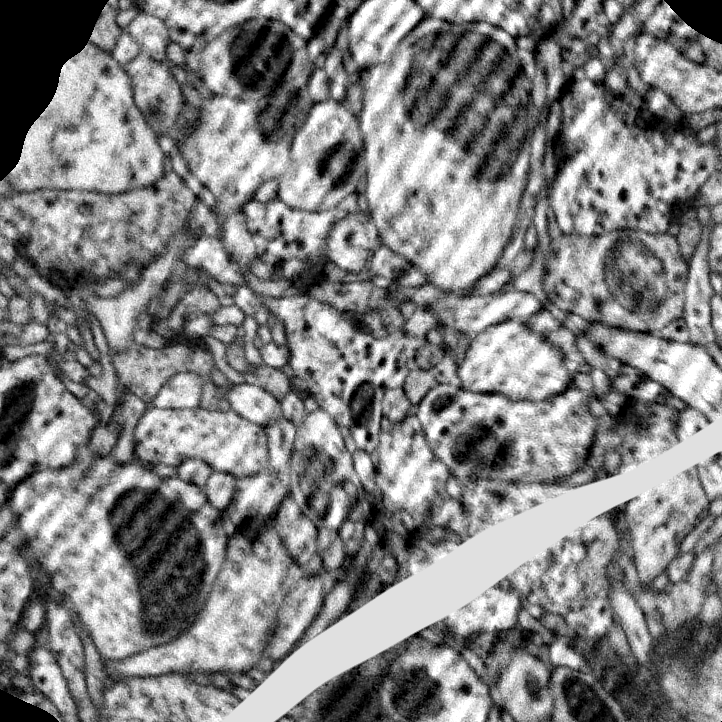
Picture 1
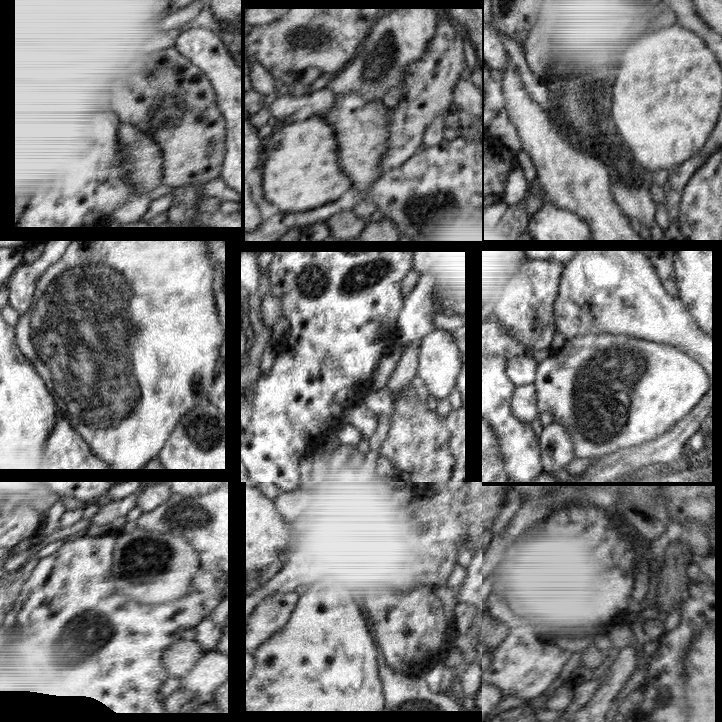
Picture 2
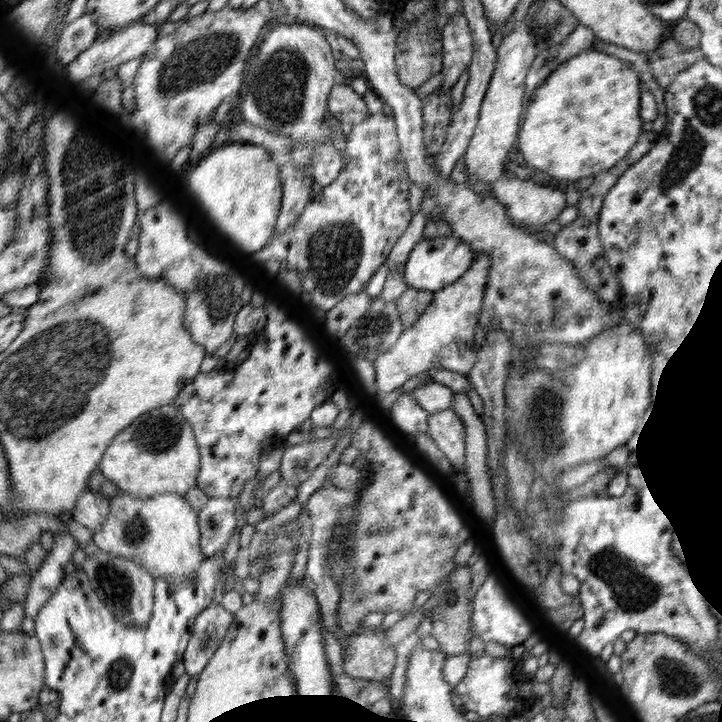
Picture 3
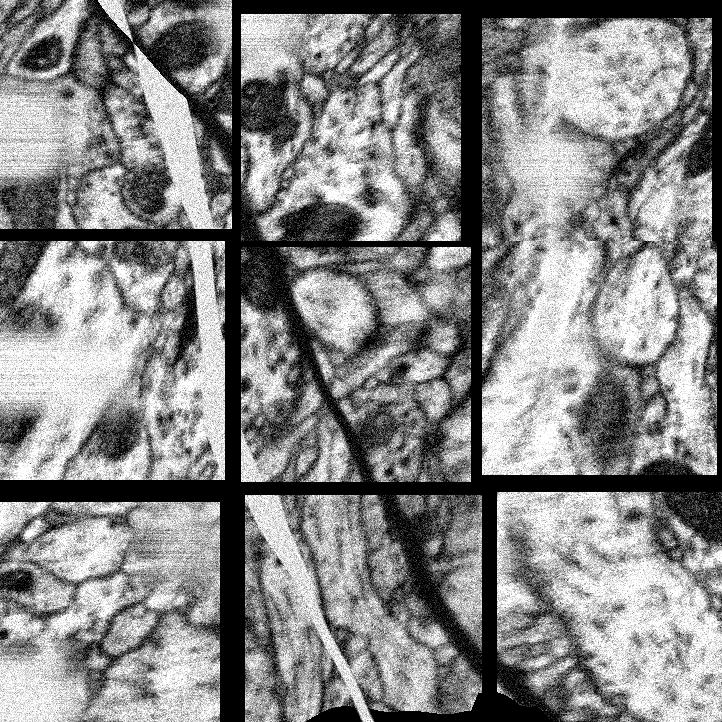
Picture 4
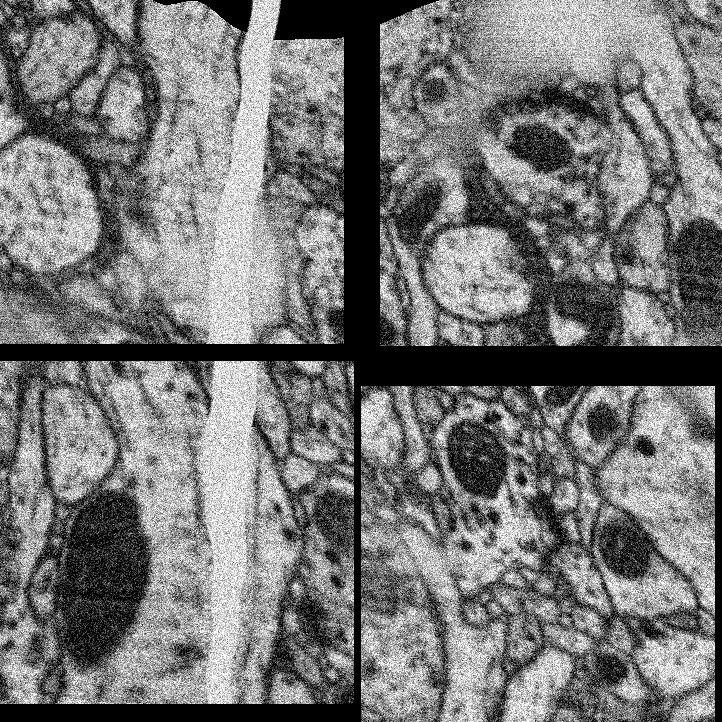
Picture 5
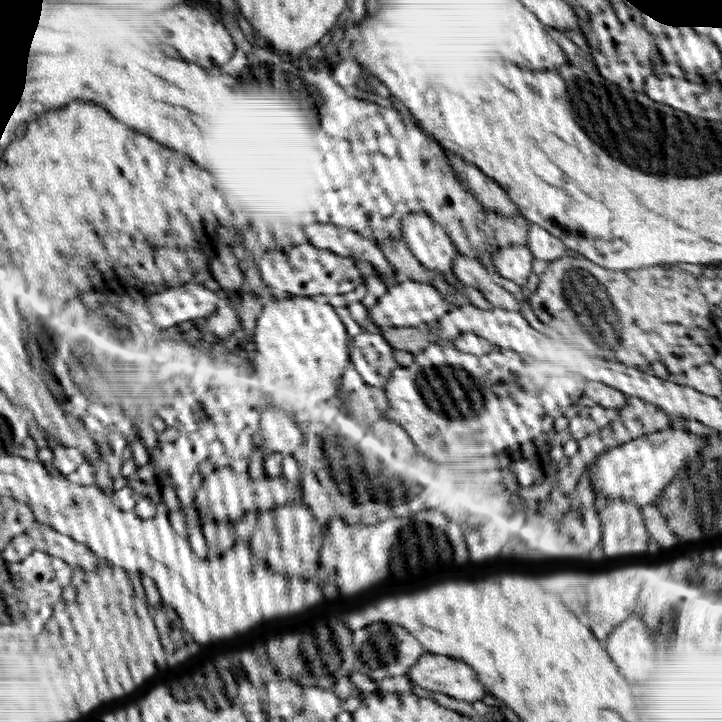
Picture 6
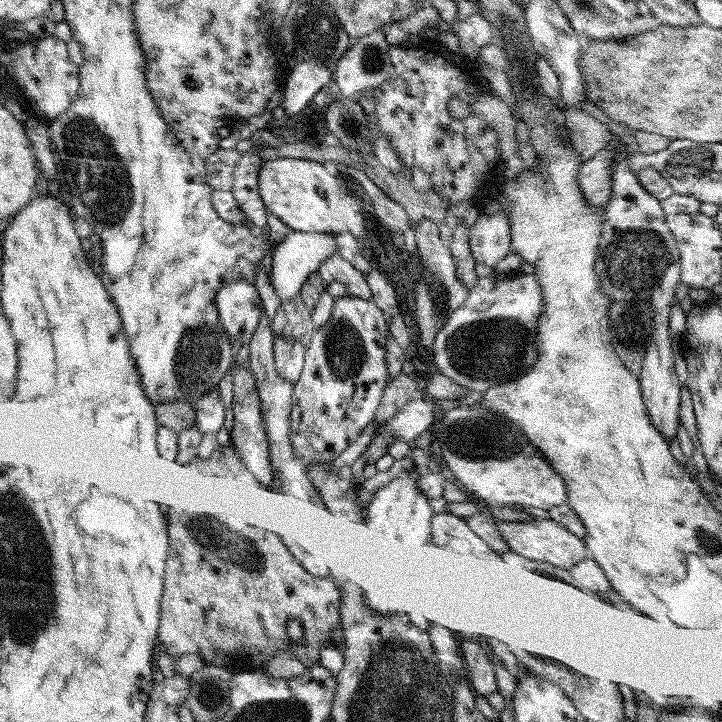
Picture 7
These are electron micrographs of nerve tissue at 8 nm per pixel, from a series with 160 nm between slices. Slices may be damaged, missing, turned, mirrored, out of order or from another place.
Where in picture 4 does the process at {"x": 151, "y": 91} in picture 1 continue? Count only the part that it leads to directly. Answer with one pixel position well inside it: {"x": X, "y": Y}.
{"x": 132, "y": 625}

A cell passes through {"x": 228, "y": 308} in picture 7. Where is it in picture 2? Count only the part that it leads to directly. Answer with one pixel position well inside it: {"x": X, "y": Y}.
{"x": 551, "y": 227}

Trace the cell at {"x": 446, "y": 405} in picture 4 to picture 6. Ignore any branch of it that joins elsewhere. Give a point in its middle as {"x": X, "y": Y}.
{"x": 544, "y": 245}

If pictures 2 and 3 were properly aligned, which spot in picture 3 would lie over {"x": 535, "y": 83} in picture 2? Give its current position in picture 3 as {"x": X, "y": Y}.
{"x": 431, "y": 126}

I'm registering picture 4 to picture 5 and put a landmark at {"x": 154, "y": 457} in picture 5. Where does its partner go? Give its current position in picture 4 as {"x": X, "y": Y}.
{"x": 567, "y": 327}

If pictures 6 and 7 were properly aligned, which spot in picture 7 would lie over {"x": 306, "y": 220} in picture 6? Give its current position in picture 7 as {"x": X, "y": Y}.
{"x": 203, "y": 189}

